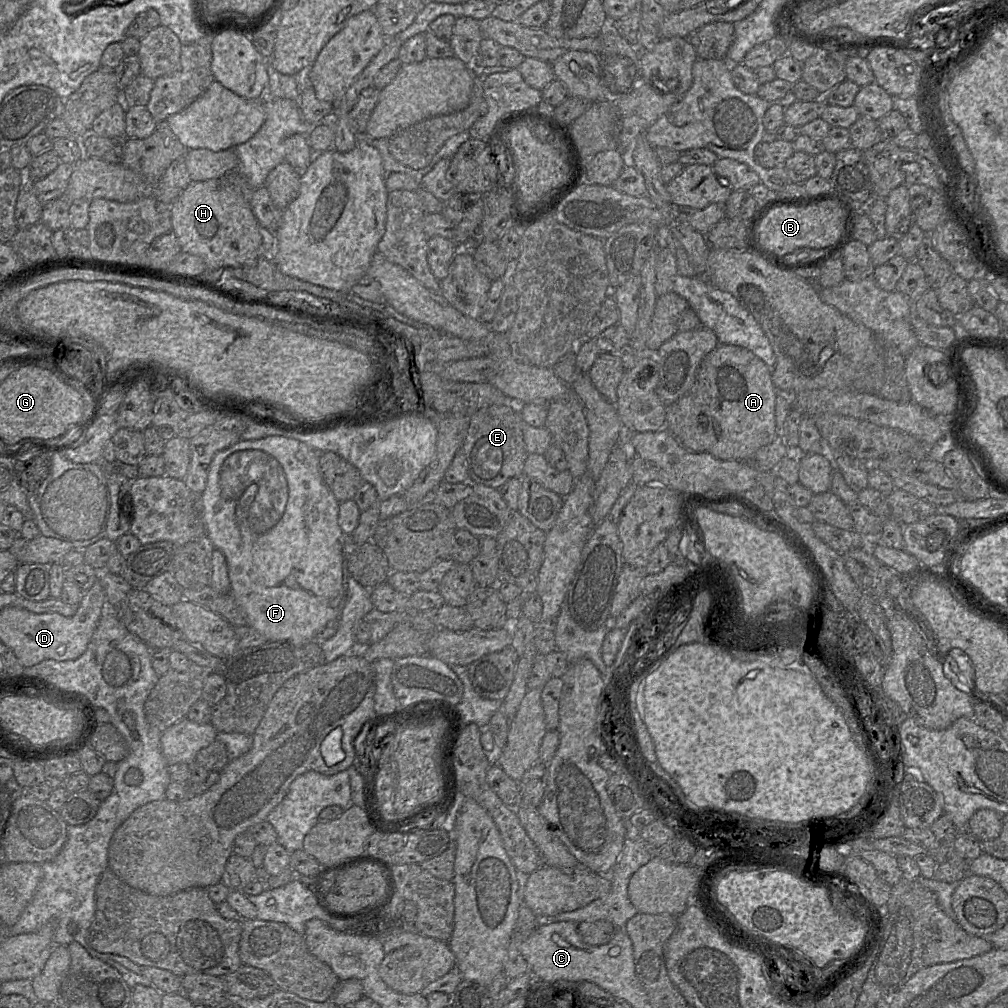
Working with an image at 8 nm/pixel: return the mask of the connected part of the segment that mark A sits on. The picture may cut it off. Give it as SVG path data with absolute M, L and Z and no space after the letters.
M719 344L703 358L692 387L680 399L667 406L664 428L689 451L709 453L720 460L747 461L777 436L776 397L777 389L772 381L771 368L746 348Z

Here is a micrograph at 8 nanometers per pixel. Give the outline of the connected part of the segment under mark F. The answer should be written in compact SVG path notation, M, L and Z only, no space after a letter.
M267 436L257 440L240 440L229 448L218 451L209 466L206 487L200 495L203 504L205 539L210 547L223 552L230 579L230 593L241 610L246 625L261 633L267 641L288 641L295 645L302 645L314 641L318 634L332 620L339 620L341 612L348 600L347 568L350 546L359 545L351 542L339 524L339 504L324 483L319 472L319 452L306 443L284 436Z

